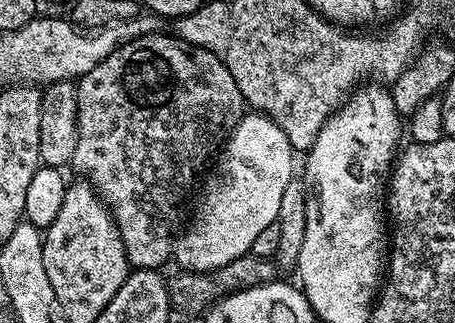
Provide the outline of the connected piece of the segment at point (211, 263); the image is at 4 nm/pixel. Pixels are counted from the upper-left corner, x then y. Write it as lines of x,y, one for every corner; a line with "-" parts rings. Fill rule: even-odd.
255,111
243,115
242,121
230,133
230,139
217,153
214,173
207,178
206,185
202,188
202,197
194,208
190,225
187,228
185,225
177,233
172,253
173,263
178,263
179,269
187,272
214,272
228,266
228,262
236,262
236,258
247,255
252,242
256,242
256,237
277,221
284,189
296,176
294,159
296,153
288,142
288,134
284,134
284,130
280,130
272,118

